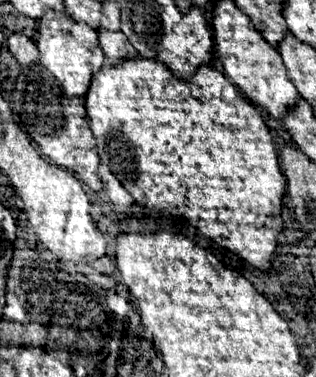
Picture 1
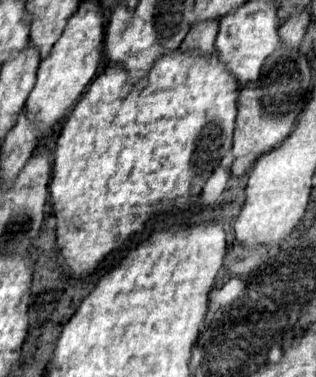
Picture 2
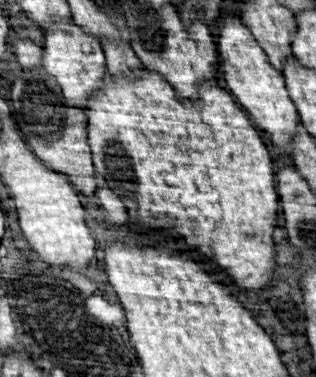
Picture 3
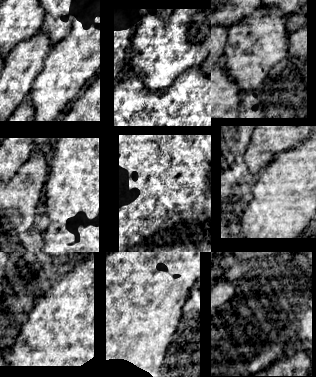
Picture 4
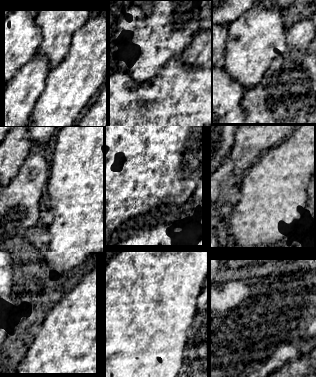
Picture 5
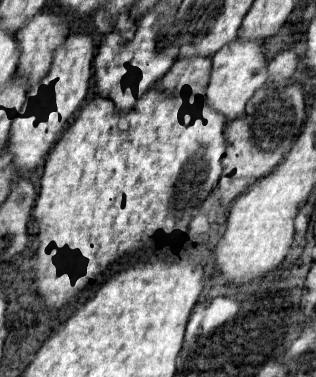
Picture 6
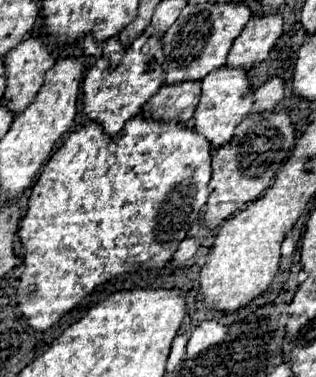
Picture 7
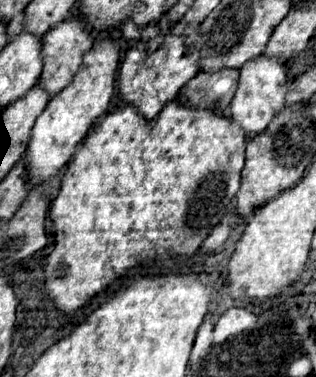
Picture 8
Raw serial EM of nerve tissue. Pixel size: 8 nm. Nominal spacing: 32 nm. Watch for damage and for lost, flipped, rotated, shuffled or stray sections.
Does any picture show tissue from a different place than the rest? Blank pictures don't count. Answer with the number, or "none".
none

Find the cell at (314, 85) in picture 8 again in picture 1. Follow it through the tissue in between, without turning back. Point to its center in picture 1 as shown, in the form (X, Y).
(23, 50)

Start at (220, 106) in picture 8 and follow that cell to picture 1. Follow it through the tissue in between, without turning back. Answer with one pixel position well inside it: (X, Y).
(114, 43)

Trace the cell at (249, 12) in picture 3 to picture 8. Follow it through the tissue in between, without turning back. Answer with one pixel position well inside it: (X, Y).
(63, 49)

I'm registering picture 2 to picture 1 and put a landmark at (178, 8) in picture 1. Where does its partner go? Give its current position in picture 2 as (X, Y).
(136, 2)

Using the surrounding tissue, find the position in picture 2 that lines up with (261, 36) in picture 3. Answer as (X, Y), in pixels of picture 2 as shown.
(58, 27)

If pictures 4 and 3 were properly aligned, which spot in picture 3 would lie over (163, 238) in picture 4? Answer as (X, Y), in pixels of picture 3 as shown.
(177, 248)

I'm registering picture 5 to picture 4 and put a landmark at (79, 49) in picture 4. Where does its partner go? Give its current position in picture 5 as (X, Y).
(79, 64)

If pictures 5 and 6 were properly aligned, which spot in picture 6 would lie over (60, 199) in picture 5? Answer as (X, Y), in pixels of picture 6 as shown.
(48, 222)

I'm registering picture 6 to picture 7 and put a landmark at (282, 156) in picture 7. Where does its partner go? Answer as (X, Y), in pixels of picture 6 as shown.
(294, 132)

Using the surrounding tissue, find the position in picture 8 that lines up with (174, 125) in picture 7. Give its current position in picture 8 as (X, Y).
(211, 110)

